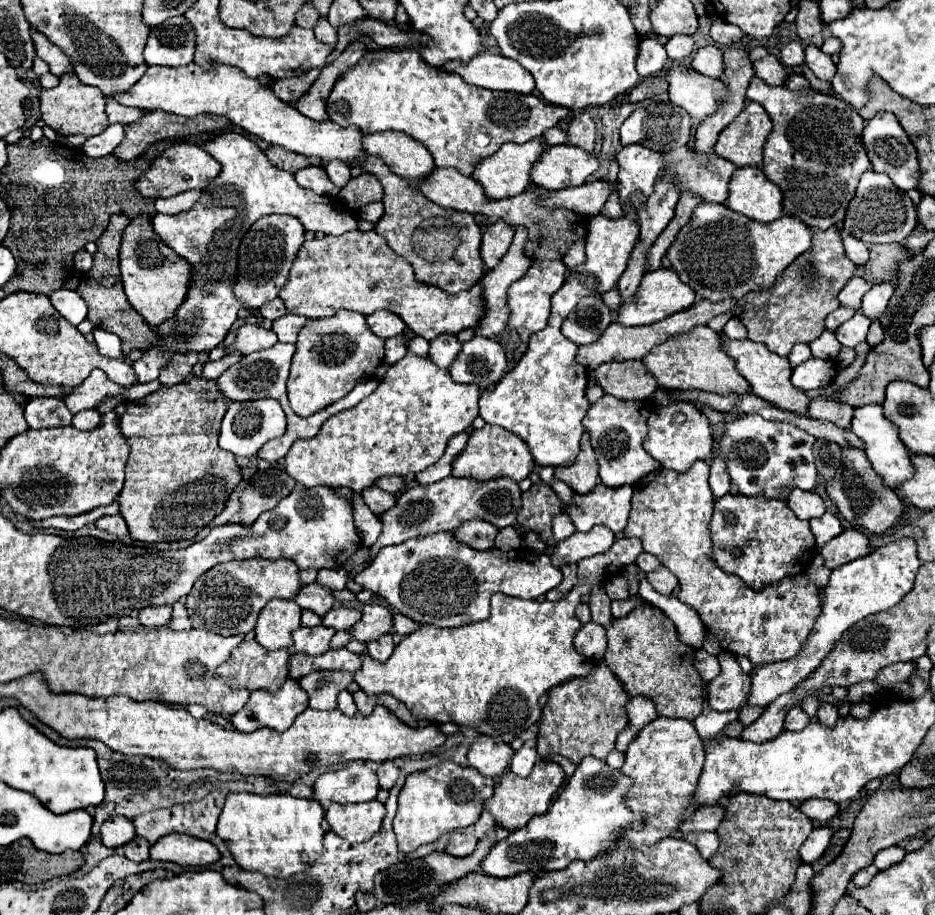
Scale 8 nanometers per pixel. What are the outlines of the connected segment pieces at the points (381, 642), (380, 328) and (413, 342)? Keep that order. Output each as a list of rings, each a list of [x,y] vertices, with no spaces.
[[[383,634],[381,638],[367,642],[367,652],[369,652],[369,656],[375,658],[375,660],[379,660],[379,662],[389,660],[389,656],[393,654],[393,648],[395,648],[395,644],[393,644],[391,634]]]
[[[389,310],[373,312],[371,316],[367,316],[367,324],[369,324],[371,332],[377,334],[379,338],[391,338],[405,330],[405,322]]]
[[[413,336],[411,340],[407,340],[407,350],[417,354],[417,356],[427,356],[429,352],[429,342],[425,338],[419,338],[419,336]]]

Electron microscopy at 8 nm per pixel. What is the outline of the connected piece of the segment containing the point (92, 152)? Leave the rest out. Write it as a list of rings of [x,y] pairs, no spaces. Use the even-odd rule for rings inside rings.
[[[111,124],[99,136],[87,138],[87,142],[83,144],[81,150],[91,158],[101,158],[101,156],[111,154],[119,146],[121,138],[123,138],[123,126],[121,124]]]

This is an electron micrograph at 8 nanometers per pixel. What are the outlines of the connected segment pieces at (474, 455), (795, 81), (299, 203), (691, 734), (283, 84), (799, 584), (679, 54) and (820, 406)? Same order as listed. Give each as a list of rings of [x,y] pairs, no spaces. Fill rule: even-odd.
[[[485,424],[481,430],[475,430],[471,434],[467,448],[455,458],[453,476],[475,478],[475,480],[481,480],[481,482],[501,478],[501,476],[509,476],[515,482],[521,482],[523,478],[529,476],[533,466],[535,466],[535,460],[531,456],[531,450],[517,434],[513,434],[509,430],[503,430],[501,426]]]
[[[791,74],[791,76],[787,78],[785,86],[787,86],[789,90],[809,90],[809,88],[811,88],[811,84],[807,82],[807,78],[801,76],[801,74]]]
[[[227,132],[203,144],[203,148],[217,158],[223,172],[203,190],[199,202],[181,214],[165,216],[157,214],[153,218],[153,228],[161,240],[183,256],[191,268],[193,278],[189,284],[189,294],[185,304],[175,312],[175,316],[163,322],[155,332],[163,340],[163,346],[155,346],[143,352],[139,362],[133,362],[133,372],[137,382],[145,384],[159,376],[159,368],[167,364],[165,352],[209,352],[219,346],[233,322],[237,320],[237,310],[241,308],[233,298],[233,284],[237,272],[237,248],[243,234],[265,214],[289,214],[301,220],[305,230],[323,234],[345,234],[358,229],[357,217],[351,210],[341,205],[339,198],[319,196],[313,190],[301,188],[291,172],[275,168],[259,148],[249,148],[253,140]]]
[[[657,718],[651,724],[653,726],[645,728],[631,741],[625,752],[625,766],[621,768],[621,772],[633,782],[625,794],[625,806],[639,814],[639,820],[629,828],[623,828],[609,850],[657,844],[679,830],[685,810],[693,804],[693,794],[705,762],[703,740],[689,720]]]
[[[311,70],[309,74],[303,74],[299,78],[287,78],[287,80],[275,80],[271,84],[271,90],[277,94],[279,100],[283,102],[297,102],[301,94],[309,90],[313,80],[319,76],[319,70]]]
[[[697,460],[687,472],[679,474],[673,470],[659,468],[657,472],[641,478],[633,488],[633,500],[631,500],[631,514],[629,524],[625,528],[627,538],[641,538],[645,552],[655,554],[663,566],[667,566],[677,578],[679,578],[679,600],[689,604],[699,618],[703,620],[707,632],[717,638],[719,646],[725,652],[747,656],[751,664],[771,664],[779,660],[795,658],[801,650],[801,644],[807,640],[807,636],[813,630],[815,620],[821,614],[821,590],[809,580],[807,574],[789,576],[777,584],[765,586],[761,592],[749,588],[739,576],[723,572],[713,560],[713,540],[711,540],[711,514],[713,514],[713,492],[709,488],[709,466],[705,460]]]
[[[677,34],[677,36],[669,38],[669,42],[665,44],[665,50],[667,50],[669,60],[681,60],[681,58],[687,58],[687,56],[693,52],[693,38],[691,38],[691,36]]]
[[[815,398],[815,400],[811,400],[811,406],[809,406],[811,418],[835,422],[841,428],[849,428],[851,414],[853,414],[853,408],[849,404],[831,402],[831,400],[825,400],[825,398]]]

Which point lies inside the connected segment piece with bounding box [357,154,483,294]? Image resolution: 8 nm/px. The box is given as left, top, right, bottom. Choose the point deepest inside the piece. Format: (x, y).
(442, 245)

